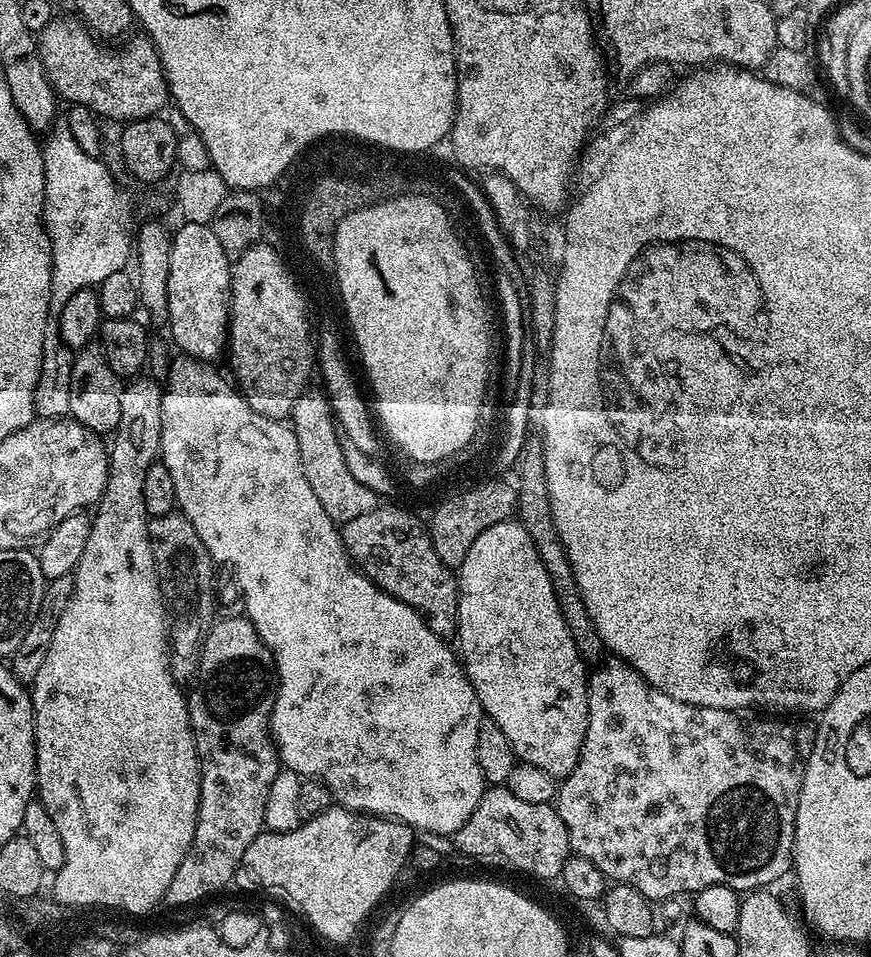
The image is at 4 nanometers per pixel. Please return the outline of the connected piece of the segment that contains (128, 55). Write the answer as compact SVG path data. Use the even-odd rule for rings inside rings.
M53 18L50 26L38 34L40 58L57 97L68 100L69 105L86 106L97 117L109 116L119 122L163 113L164 103L167 105L170 100L168 83L152 41L129 39L124 42L129 44L105 46L79 19L71 19Z

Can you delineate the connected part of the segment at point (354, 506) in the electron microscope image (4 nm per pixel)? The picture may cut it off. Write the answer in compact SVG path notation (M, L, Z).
M306 390L302 393L290 417L290 427L298 440L298 454L302 462L302 470L306 474L306 482L310 482L314 494L318 494L318 502L322 502L322 510L326 510L326 514L330 514L332 520L337 522L353 520L358 518L358 514L366 514L371 508L377 507L378 496L366 486L362 486L362 482L358 482L354 474L350 474L350 466L346 466L346 458L342 454L340 445L341 433L336 432L336 420L332 417L333 405L323 391L320 391L321 393L312 391Z

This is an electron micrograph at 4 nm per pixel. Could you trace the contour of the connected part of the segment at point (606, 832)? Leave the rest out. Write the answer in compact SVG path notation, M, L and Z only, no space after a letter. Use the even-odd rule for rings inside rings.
M605 659L602 666L588 677L588 725L582 750L574 770L559 781L554 801L556 813L566 826L569 849L575 855L594 862L609 881L633 884L649 902L668 900L679 892L695 894L715 884L730 886L741 894L772 886L768 884L774 883L794 864L798 794L802 790L806 762L814 750L816 728L808 724L791 724L788 718L744 721L742 717L740 712L678 702L678 698L670 698L670 694L662 694L662 690L650 686L650 682L646 682L638 670L629 668L625 660Z

